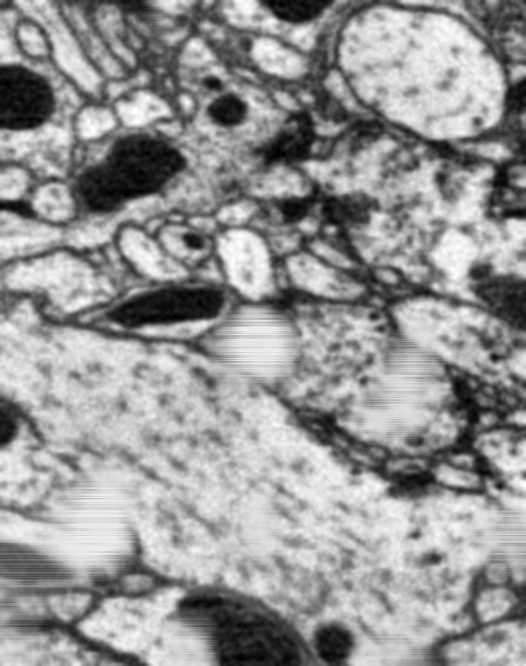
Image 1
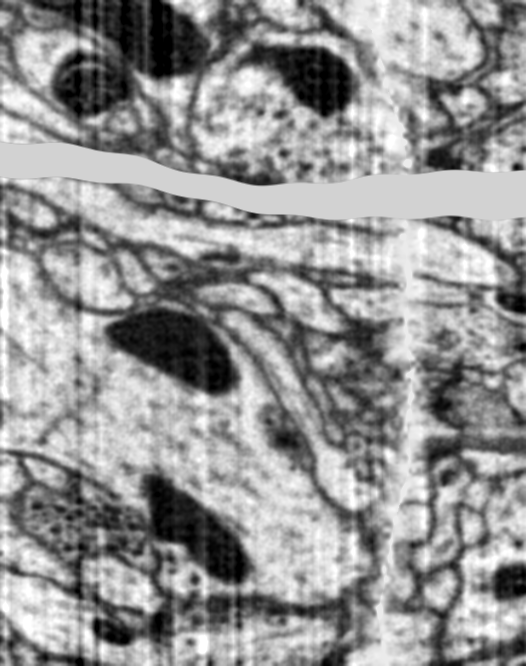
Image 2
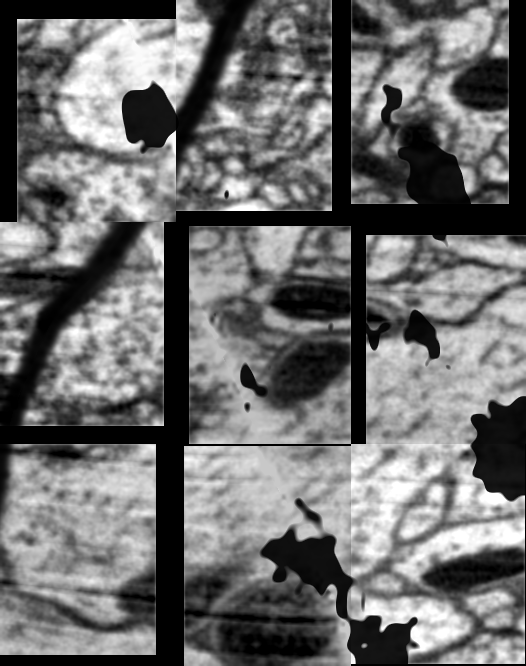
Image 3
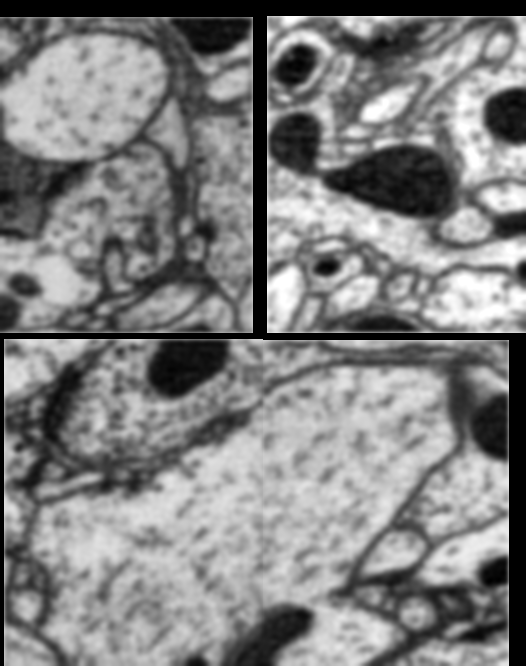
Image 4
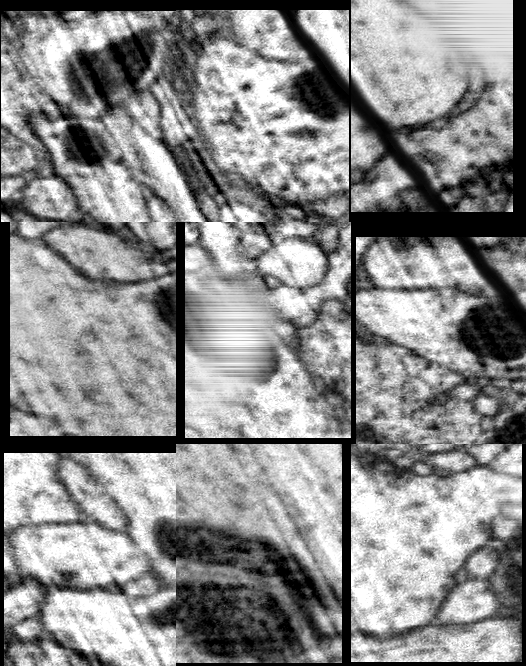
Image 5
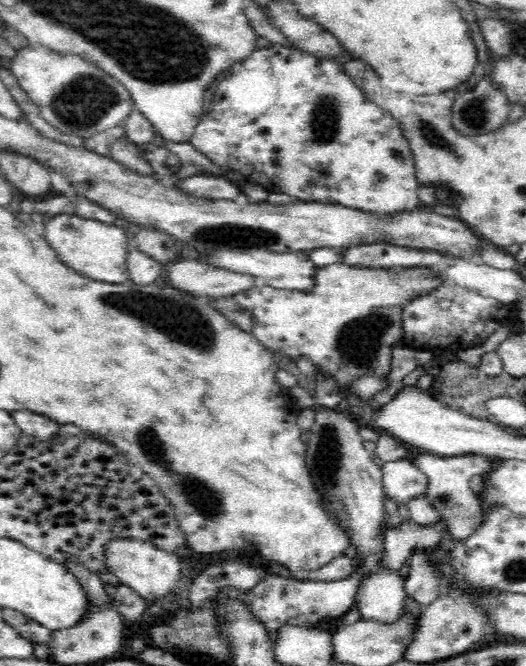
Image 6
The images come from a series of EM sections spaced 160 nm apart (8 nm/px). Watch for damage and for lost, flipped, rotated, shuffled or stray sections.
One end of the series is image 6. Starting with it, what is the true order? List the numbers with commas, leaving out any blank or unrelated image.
6, 2, 5, 3, 1, 4

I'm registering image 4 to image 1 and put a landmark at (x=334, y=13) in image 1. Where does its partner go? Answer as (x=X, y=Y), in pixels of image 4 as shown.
(x=181, y=29)

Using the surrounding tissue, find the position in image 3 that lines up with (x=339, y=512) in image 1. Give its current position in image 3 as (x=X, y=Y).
(x=147, y=483)

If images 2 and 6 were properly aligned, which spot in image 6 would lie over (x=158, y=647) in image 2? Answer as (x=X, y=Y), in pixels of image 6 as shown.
(x=158, y=616)

